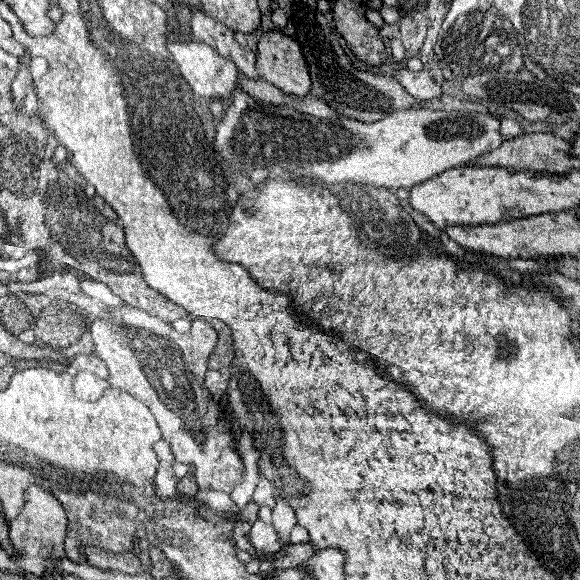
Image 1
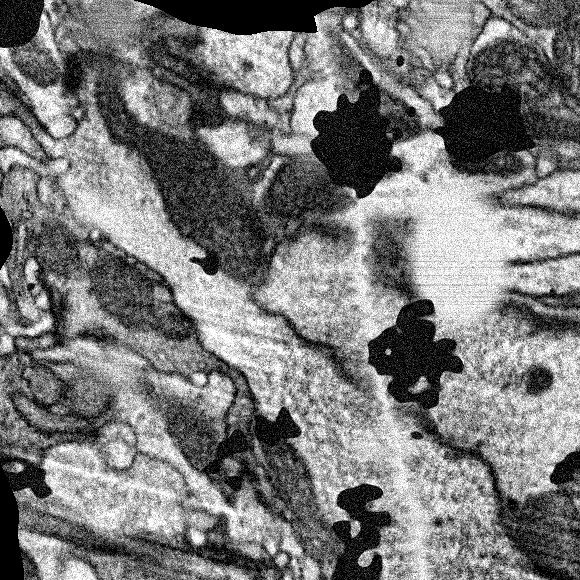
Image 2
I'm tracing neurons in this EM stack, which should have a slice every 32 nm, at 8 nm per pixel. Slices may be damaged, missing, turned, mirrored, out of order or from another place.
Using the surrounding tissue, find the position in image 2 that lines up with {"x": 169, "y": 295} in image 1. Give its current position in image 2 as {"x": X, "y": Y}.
{"x": 222, "y": 356}

